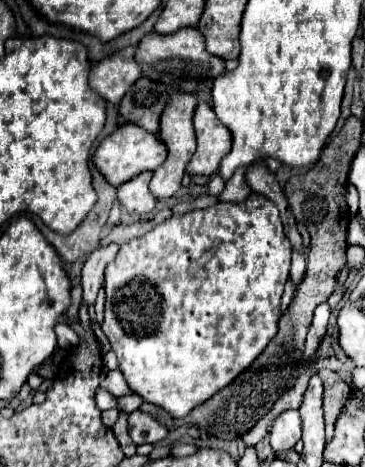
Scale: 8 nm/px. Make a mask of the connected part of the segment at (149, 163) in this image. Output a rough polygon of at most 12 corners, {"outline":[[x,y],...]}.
{"outline":[[123,124],[95,150],[113,182],[155,172],[167,160],[157,134]]}

